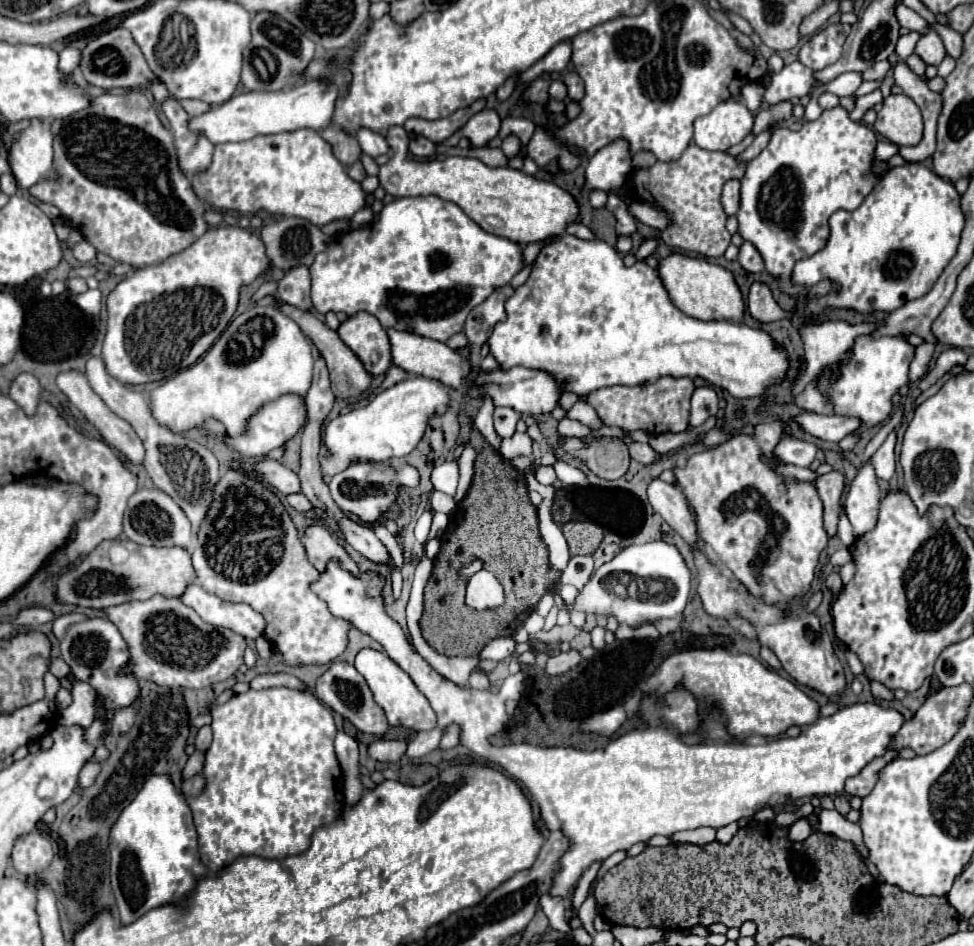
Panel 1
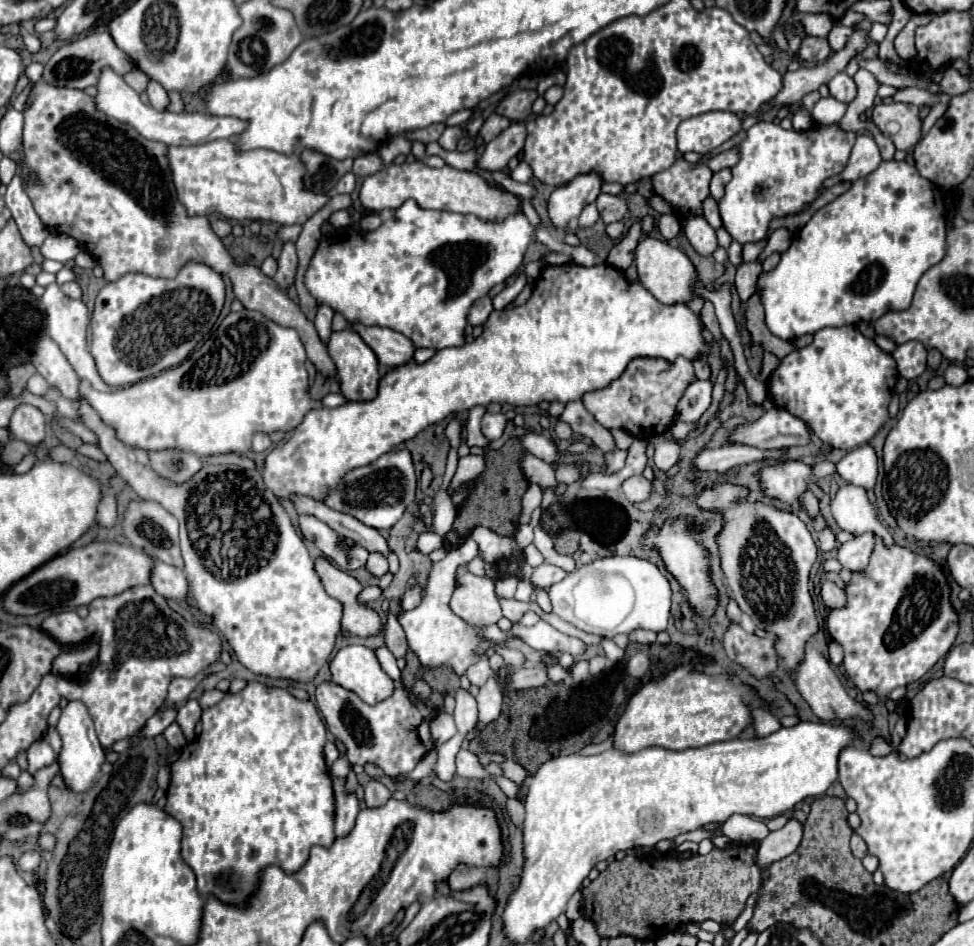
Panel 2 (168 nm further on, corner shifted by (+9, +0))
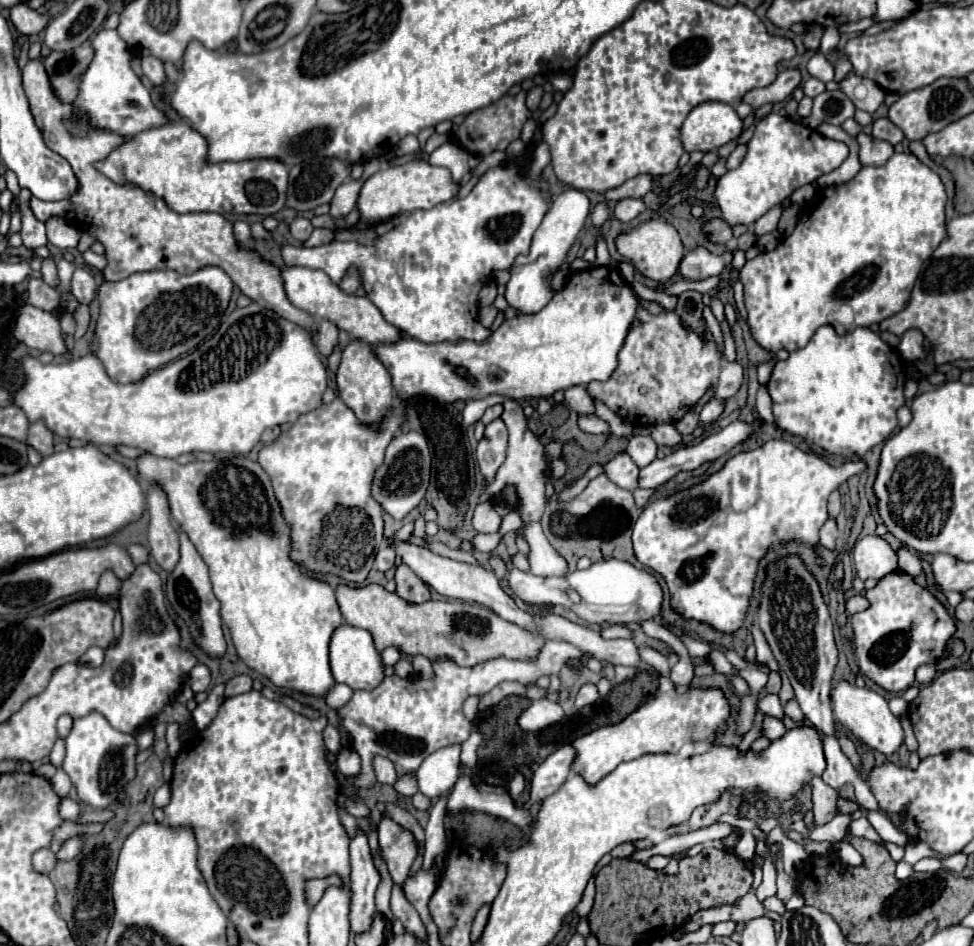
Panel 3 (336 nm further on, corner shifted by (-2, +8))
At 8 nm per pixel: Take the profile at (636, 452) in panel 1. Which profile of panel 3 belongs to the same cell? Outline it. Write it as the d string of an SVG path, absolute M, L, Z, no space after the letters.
M572 386L564 390L564 402L578 414L594 414L594 402L586 392L586 386Z

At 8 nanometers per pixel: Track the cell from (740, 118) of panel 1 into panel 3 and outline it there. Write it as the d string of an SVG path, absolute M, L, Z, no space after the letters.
M702 102L684 120L680 128L680 142L684 152L710 152L742 132L742 120L726 102Z

